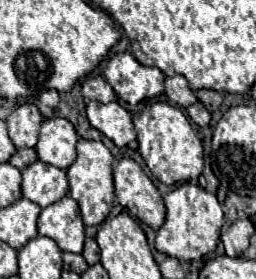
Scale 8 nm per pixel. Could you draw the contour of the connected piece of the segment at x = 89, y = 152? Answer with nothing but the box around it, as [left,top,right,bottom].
[67,139,113,225]

